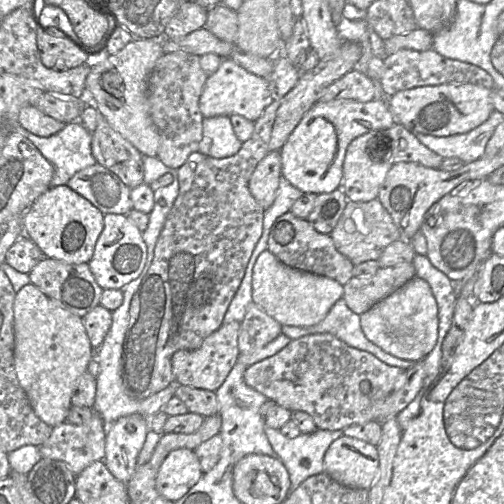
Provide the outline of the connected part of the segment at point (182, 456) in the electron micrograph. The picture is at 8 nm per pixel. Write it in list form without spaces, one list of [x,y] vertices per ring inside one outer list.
[[[180,448],[168,454],[157,476],[156,489],[171,502],[181,499],[203,476],[194,450]]]

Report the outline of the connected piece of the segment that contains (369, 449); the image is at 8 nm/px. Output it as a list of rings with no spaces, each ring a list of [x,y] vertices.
[[[342,435],[331,443],[323,460],[324,472],[340,484],[369,489],[378,472],[377,447]]]

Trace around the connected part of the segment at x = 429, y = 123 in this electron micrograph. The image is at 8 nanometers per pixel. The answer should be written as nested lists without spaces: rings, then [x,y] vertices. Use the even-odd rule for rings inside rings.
[[[472,83],[402,90],[388,98],[388,104],[396,121],[411,132],[438,137],[467,133],[484,123],[495,110],[492,89]]]

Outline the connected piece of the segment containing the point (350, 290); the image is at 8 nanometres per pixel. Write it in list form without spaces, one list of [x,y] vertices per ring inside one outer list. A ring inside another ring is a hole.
[[[412,262],[380,267],[371,276],[353,276],[343,286],[343,299],[351,311],[361,315],[414,277]]]

